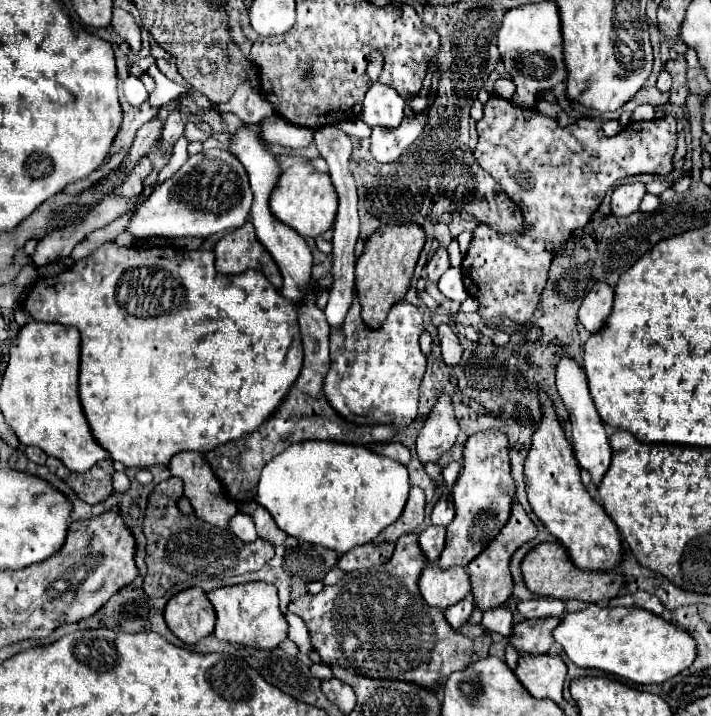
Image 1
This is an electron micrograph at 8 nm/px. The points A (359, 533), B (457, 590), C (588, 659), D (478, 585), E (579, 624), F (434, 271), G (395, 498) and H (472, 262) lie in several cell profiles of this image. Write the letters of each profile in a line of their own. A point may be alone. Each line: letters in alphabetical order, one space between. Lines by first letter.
A G
B
C E
D
F
H

